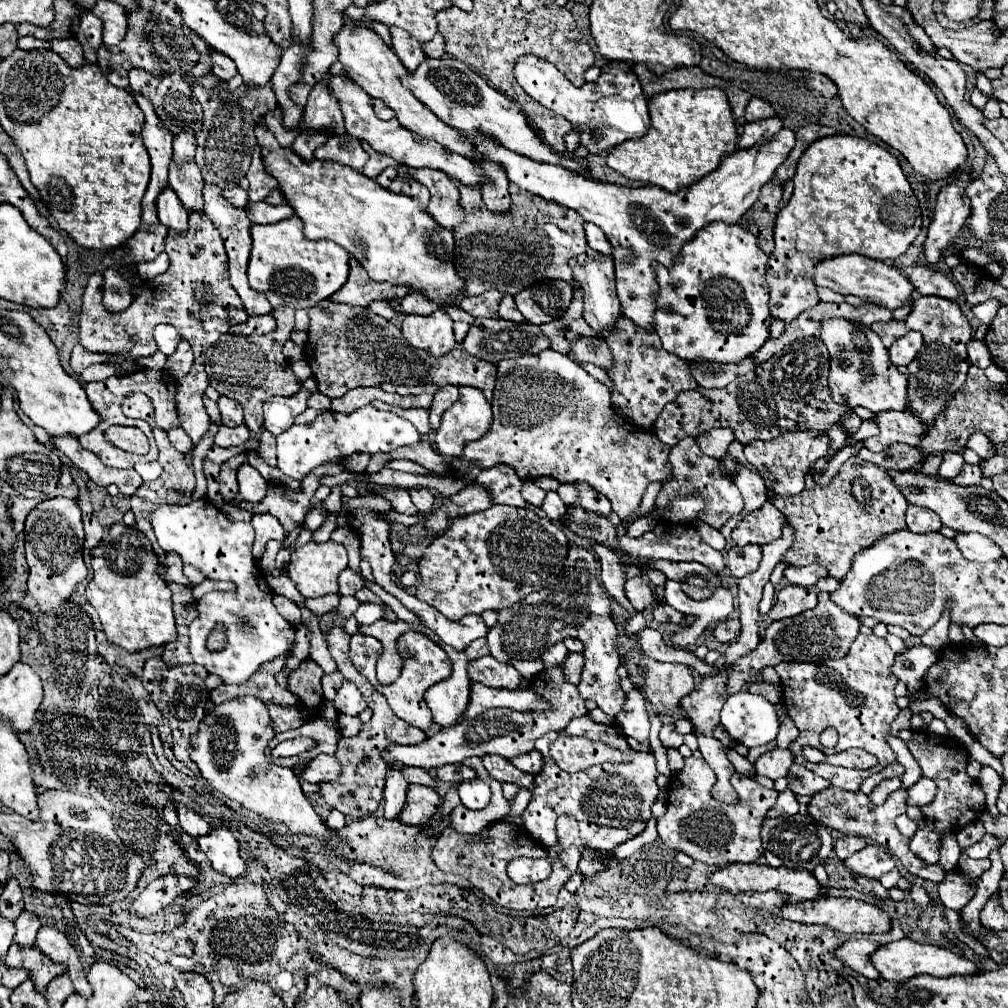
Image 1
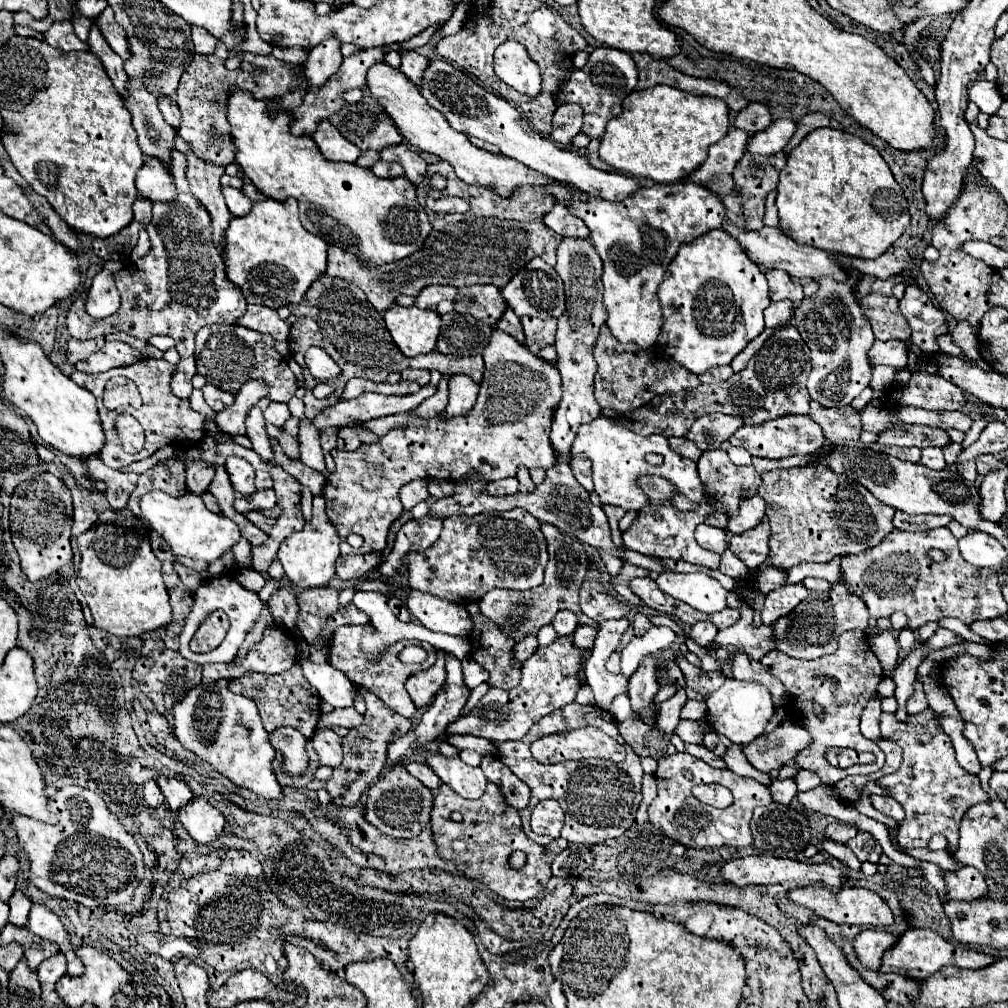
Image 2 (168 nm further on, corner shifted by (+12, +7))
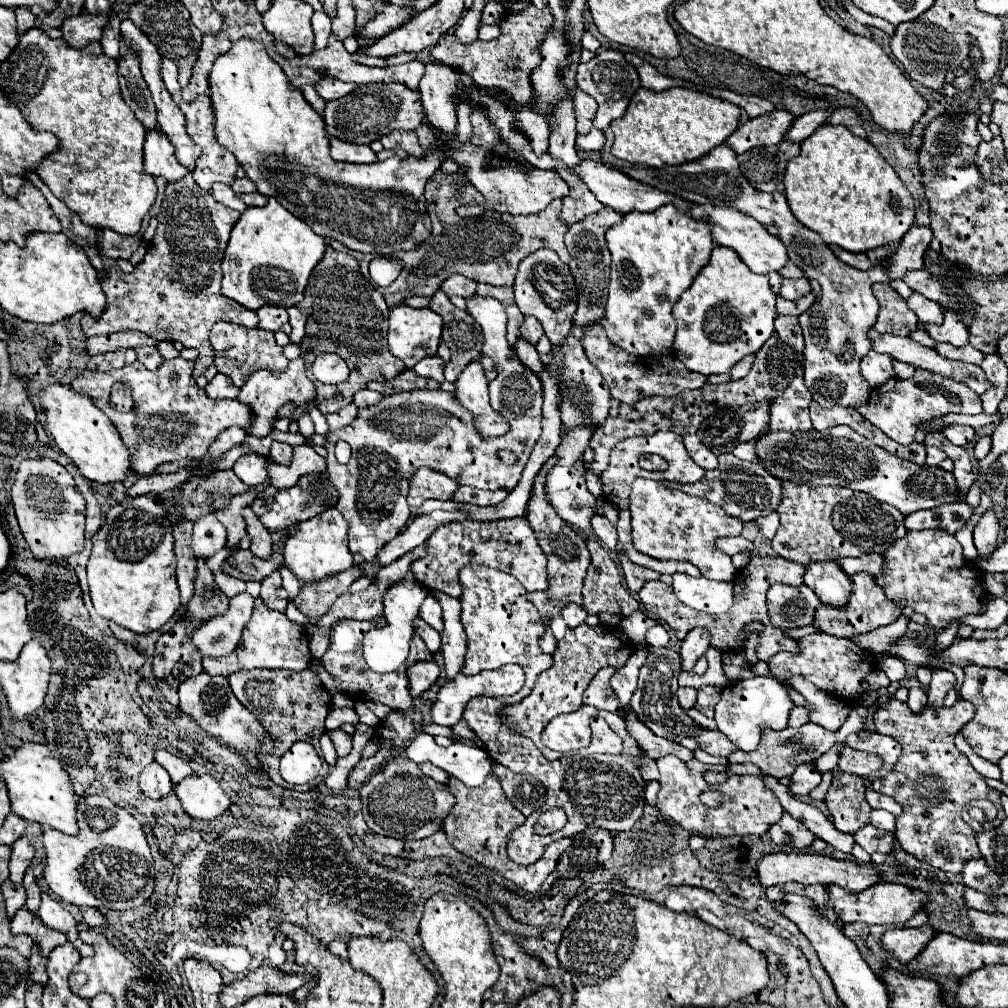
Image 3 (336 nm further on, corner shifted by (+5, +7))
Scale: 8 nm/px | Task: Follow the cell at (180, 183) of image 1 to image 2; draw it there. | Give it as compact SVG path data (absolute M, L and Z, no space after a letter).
M128 78L128 98L124 106L132 114L132 126L138 134L138 144L144 154L156 156L170 166L170 148L174 146L174 130L158 112L158 100L140 78Z

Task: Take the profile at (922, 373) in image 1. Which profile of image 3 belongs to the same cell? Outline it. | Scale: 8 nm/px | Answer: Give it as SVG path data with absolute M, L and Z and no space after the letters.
M913 292L907 300L907 306L917 314L921 324L941 324L943 320L943 308L937 302L925 298L923 294Z

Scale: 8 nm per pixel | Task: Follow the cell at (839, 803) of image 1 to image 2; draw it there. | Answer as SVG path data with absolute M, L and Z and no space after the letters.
M966 866L966 868L960 868L958 872L944 872L944 878L946 878L946 892L948 892L948 898L952 900L978 900L980 896L984 896L984 892L988 892L988 886L986 882L982 880L982 874L972 868L972 866Z

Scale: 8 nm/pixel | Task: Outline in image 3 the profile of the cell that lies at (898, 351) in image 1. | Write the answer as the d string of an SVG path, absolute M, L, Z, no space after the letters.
M869 352L863 360L861 360L861 374L865 376L865 380L873 386L879 388L881 384L885 384L887 380L891 380L893 374L893 360L891 356L885 356L881 352Z

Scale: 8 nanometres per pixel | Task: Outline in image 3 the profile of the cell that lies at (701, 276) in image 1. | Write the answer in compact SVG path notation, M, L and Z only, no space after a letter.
M715 246L705 270L697 274L693 284L677 298L673 306L673 318L677 322L677 334L673 342L673 354L693 372L709 374L725 374L747 354L757 352L765 340L773 334L773 322L777 318L775 312L777 294L771 290L769 278L763 274L755 274L747 268L747 264L733 254L733 248Z

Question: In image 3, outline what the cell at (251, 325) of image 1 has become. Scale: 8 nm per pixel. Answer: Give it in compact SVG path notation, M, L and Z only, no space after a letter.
M265 306L257 310L259 316L259 328L277 332L287 322L287 310L283 306Z

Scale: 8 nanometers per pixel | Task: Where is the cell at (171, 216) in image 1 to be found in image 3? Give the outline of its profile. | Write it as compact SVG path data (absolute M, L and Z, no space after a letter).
M161 130L147 132L145 140L145 172L153 178L161 176L167 182L177 182L189 172L175 158L175 150L169 144L169 138Z

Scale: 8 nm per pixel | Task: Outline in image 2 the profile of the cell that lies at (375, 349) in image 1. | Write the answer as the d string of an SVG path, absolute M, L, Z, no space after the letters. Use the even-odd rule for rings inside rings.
M322 274L320 278L314 280L306 296L298 304L292 304L288 308L296 316L296 322L290 328L288 346L290 346L292 358L304 368L306 394L302 400L306 404L306 418L316 418L326 406L340 400L340 394L350 378L368 378L372 382L384 382L390 372L402 372L406 368L426 368L426 370L438 370L440 374L462 372L462 374L472 376L474 382L482 380L482 372L484 372L482 356L444 356L436 350L430 354L416 356L416 358L402 356L396 344L390 340L390 332L386 332L382 314L372 308L372 304L366 300L366 294L358 286L342 278L328 278L326 274ZM310 346L324 348L328 356L332 356L332 360L342 368L340 376L328 380L328 384L332 384L336 392L326 400L314 398L312 388L316 382L304 364L304 356L298 352L298 348L310 348Z

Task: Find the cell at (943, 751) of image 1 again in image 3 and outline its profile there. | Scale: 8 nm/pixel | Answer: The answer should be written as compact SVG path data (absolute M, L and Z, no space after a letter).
M891 698L887 706L879 708L873 714L875 732L897 738L903 744L903 754L897 766L883 780L869 778L865 780L865 786L895 798L903 806L901 816L897 816L895 832L903 850L939 870L953 874L959 874L967 860L981 858L975 834L971 826L961 818L961 808L975 798L985 798L991 800L997 808L993 826L999 826L1005 818L999 792L985 784L983 776L975 772L967 756L961 754L953 744L957 728L965 726L965 722L973 718L973 714L973 704L967 700L957 700L957 704L951 708L925 708L923 712L913 714L905 702L899 702L895 698Z

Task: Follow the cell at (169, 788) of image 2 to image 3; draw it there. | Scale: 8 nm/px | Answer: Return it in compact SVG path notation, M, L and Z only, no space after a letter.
M155 750L155 760L169 772L173 784L179 784L181 780L185 780L185 776L193 776L193 770L189 768L189 764L183 758L169 754L167 750Z

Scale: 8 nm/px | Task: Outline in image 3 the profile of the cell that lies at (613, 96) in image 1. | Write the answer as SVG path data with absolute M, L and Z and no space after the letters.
M601 50L587 64L579 64L579 68L577 68L577 84L579 84L579 88L583 92L593 96L597 100L597 104L599 104L599 110L597 110L597 114L593 118L593 126L597 130L607 130L611 120L621 118L625 114L625 110L627 110L627 104L629 104L631 96L641 86L637 70L617 50Z

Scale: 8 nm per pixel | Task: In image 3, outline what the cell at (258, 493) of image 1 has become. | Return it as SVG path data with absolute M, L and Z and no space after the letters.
M249 452L249 454L243 454L235 466L233 466L233 472L239 476L239 480L243 480L247 486L257 486L257 484L263 484L267 480L267 468L265 468L265 460L255 454L255 452Z

